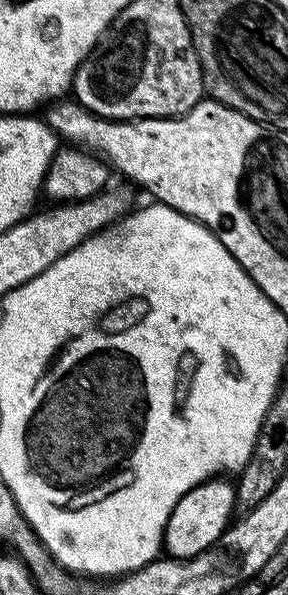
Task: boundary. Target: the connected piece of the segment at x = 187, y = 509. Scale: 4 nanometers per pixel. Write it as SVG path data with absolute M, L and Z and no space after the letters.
M210 479L202 485L196 485L187 491L175 503L171 515L167 519L163 549L175 561L186 561L215 545L224 535L234 516L233 505L238 504L237 490L229 479Z

